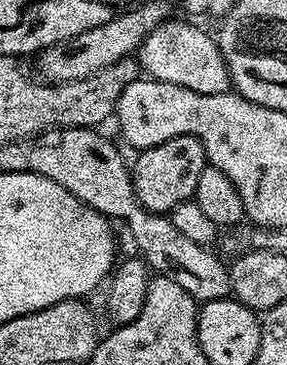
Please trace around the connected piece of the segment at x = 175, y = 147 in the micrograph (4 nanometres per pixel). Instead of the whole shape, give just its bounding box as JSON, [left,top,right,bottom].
[133,134,207,215]

